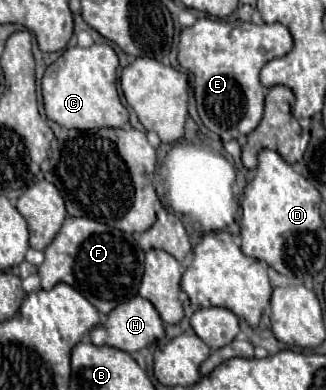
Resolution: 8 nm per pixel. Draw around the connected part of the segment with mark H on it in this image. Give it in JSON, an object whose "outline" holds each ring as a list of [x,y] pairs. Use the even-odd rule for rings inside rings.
{"outline":[[[140,295],[130,299],[130,303],[122,303],[122,307],[116,307],[106,317],[104,325],[98,325],[90,331],[90,339],[94,345],[108,345],[108,347],[116,347],[116,349],[126,351],[126,353],[140,351],[140,349],[164,339],[164,335],[166,335],[164,323],[162,323],[158,311],[154,309],[154,305],[148,299],[142,299]]]}

